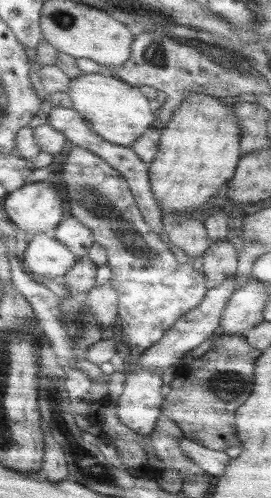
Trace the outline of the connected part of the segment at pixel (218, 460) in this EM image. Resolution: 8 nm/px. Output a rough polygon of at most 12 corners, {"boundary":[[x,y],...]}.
{"boundary":[[180,440],[180,450],[198,468],[220,476],[230,460],[224,451]]}

